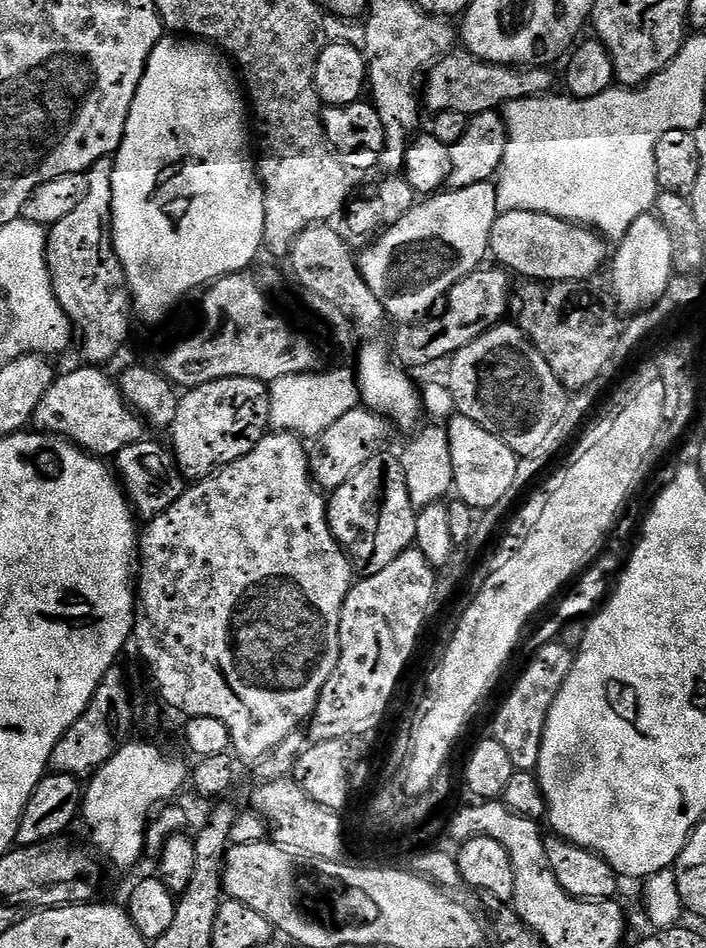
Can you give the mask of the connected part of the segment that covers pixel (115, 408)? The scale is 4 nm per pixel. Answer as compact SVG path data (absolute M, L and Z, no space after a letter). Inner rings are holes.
M87 367L57 377L38 406L34 424L37 429L71 440L77 448L97 458L114 458L118 450L145 439L146 424L125 400L119 383L113 377L111 380L103 367Z

